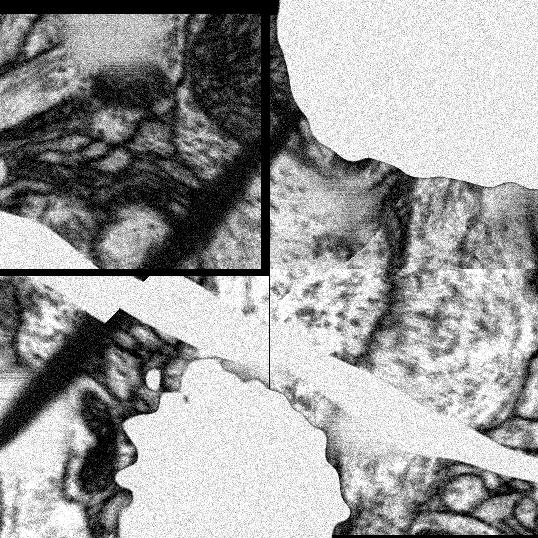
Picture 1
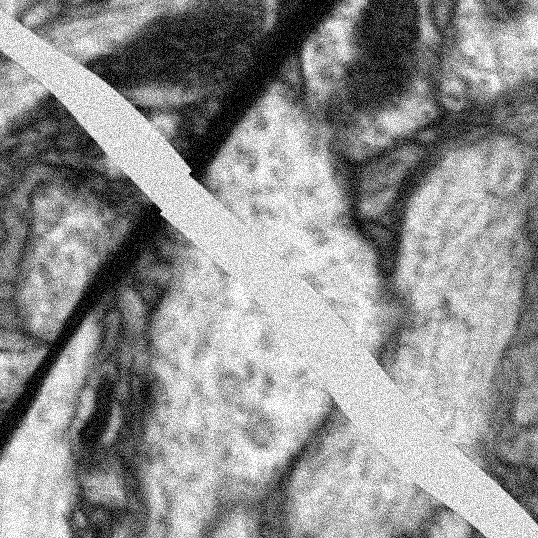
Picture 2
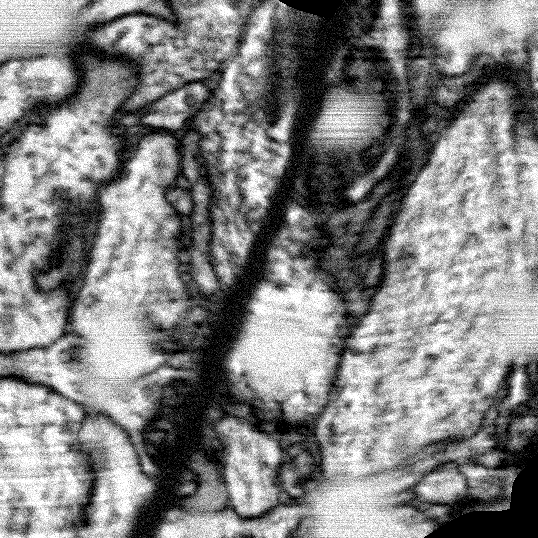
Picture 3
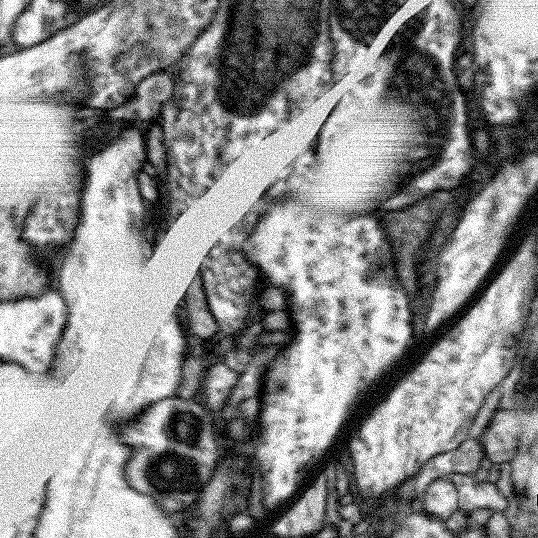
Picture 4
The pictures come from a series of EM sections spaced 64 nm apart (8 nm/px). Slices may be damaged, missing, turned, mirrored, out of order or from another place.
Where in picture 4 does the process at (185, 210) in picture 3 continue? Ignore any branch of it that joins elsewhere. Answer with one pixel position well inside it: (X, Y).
(148, 189)

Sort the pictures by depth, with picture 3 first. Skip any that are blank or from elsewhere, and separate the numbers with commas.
3, 4, 1, 2

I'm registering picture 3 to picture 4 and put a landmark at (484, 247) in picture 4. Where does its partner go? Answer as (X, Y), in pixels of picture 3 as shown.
(428, 223)

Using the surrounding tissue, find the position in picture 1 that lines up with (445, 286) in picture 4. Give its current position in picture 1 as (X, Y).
(421, 222)

